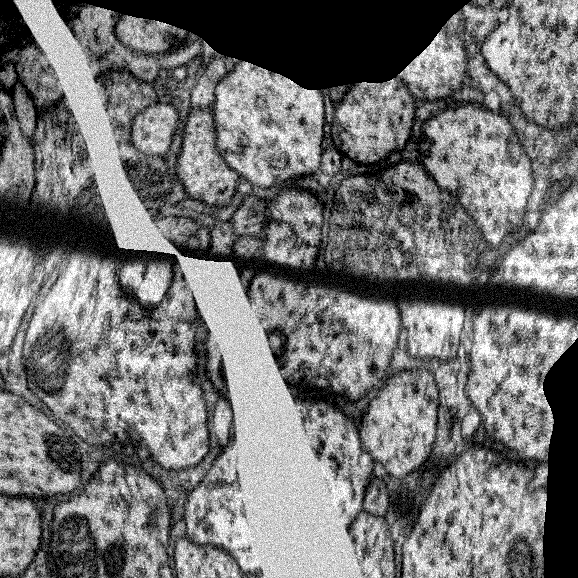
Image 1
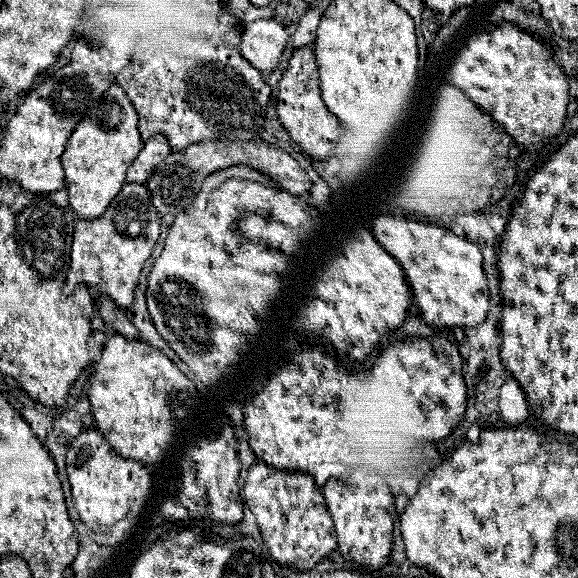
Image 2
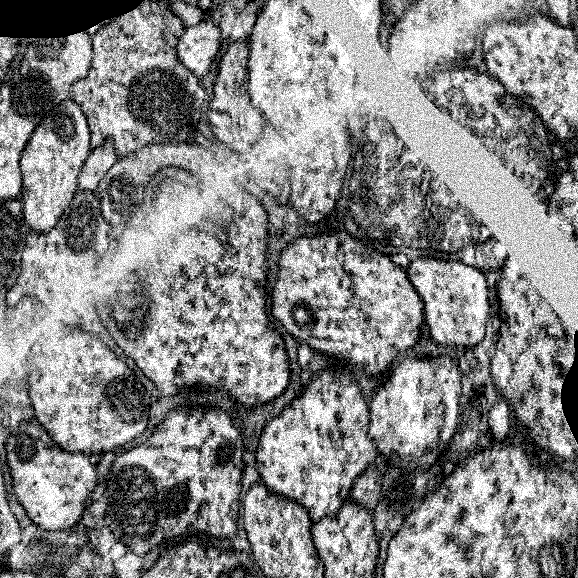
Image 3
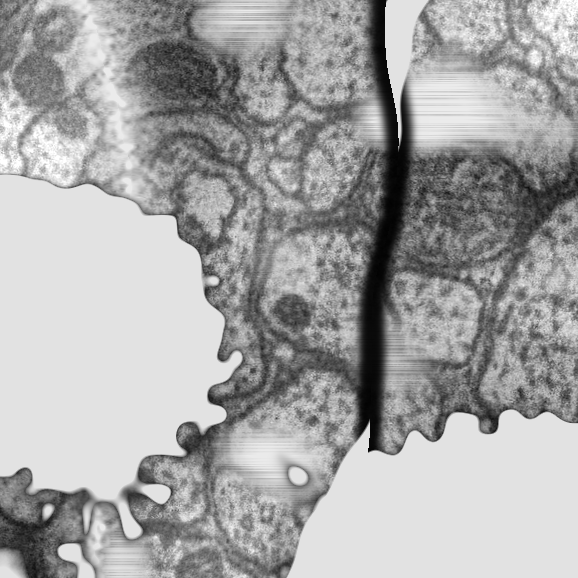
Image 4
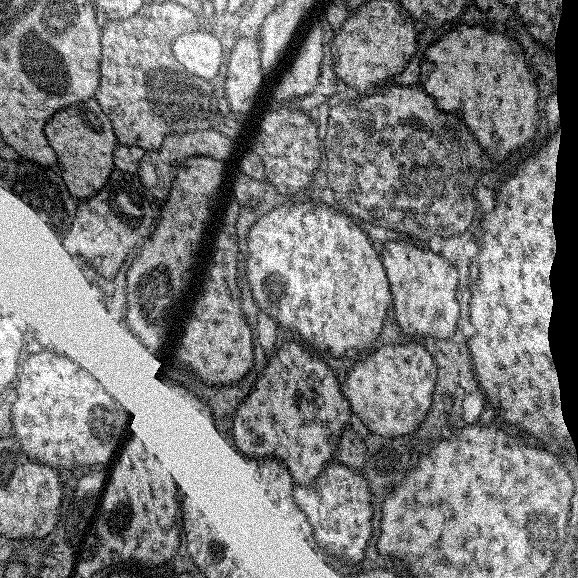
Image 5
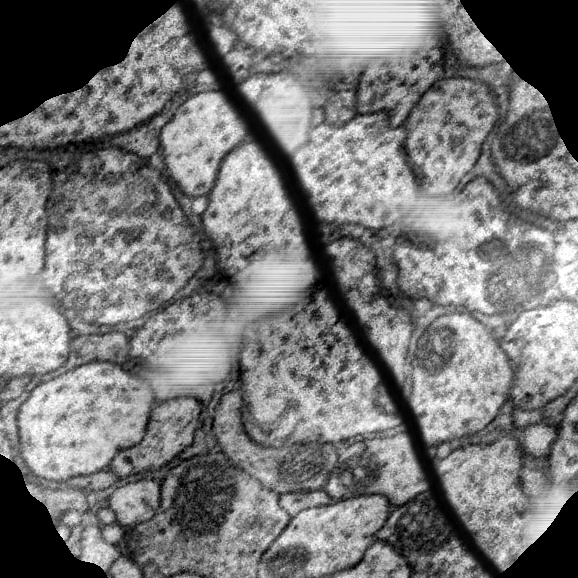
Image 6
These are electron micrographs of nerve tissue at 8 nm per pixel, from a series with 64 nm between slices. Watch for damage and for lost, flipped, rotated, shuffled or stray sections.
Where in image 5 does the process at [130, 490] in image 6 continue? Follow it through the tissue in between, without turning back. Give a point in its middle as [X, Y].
[197, 53]

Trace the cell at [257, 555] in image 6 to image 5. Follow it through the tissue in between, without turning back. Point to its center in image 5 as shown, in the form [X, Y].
[150, 91]

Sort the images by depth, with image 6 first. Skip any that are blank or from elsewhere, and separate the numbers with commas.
6, 2, 3, 4, 1, 5

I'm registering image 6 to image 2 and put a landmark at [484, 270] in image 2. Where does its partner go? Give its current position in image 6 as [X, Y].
[172, 120]

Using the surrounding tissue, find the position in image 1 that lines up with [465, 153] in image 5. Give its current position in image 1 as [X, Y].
[462, 233]

